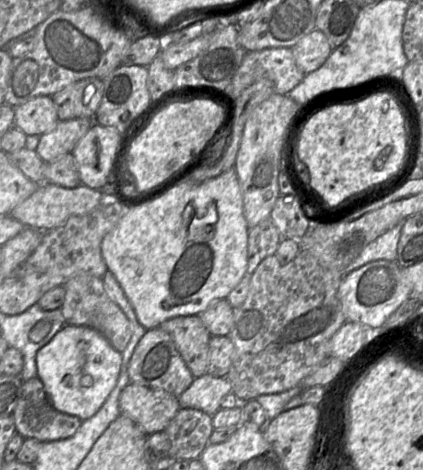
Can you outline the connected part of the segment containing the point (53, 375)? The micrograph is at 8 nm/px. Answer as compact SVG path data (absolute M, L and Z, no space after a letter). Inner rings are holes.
M65 324L36 354L38 377L53 407L85 421L101 408L117 383L122 356L99 332Z

